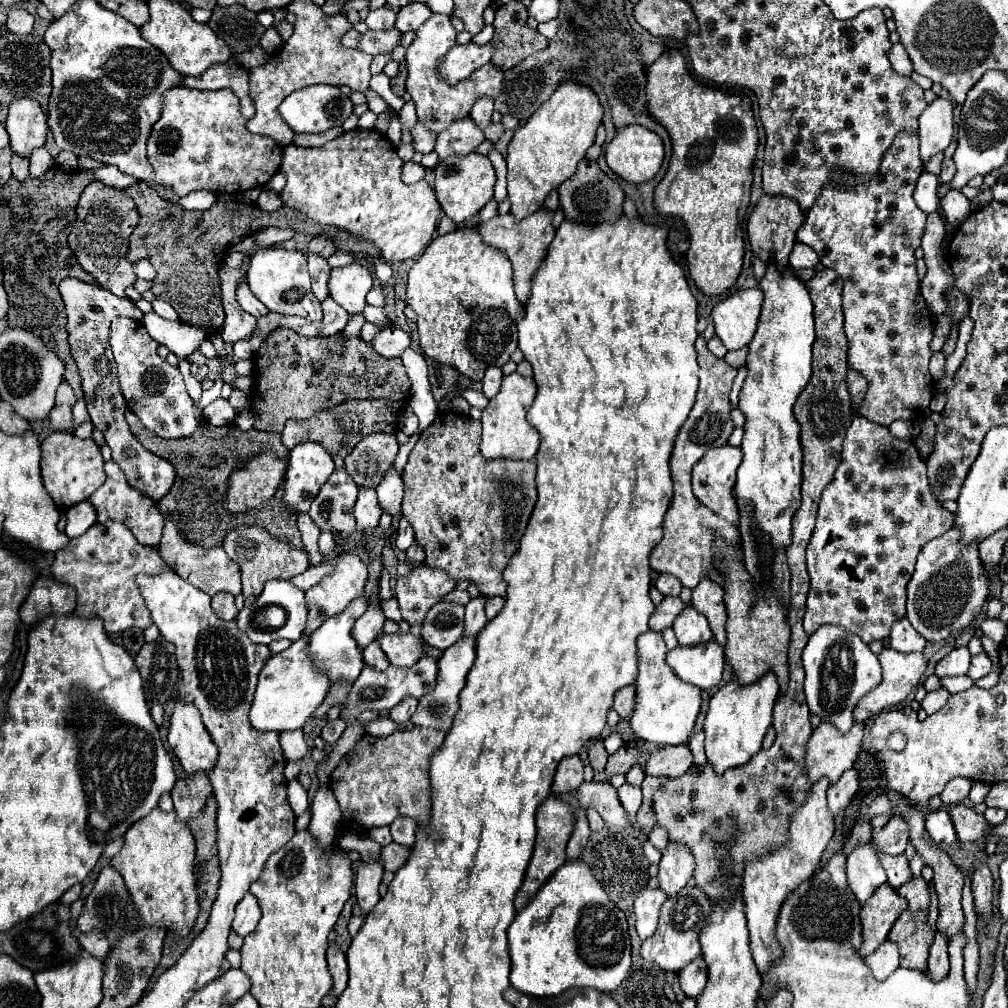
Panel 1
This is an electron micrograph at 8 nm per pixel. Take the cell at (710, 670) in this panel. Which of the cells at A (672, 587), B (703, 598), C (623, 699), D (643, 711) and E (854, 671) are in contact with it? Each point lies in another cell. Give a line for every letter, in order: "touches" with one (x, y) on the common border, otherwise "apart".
A: apart
B: touches (718, 641)
C: apart
D: touches (678, 675)
E: apart

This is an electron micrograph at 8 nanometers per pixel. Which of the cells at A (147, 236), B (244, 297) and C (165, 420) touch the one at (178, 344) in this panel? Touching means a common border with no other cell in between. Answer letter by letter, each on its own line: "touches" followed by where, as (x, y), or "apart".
A: touches (195, 324)
B: apart
C: touches (149, 333)

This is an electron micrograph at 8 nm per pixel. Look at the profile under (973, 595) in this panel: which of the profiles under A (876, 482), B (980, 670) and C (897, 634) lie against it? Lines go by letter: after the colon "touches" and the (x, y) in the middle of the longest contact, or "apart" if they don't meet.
A: touches (915, 565)
B: apart
C: touches (915, 629)

